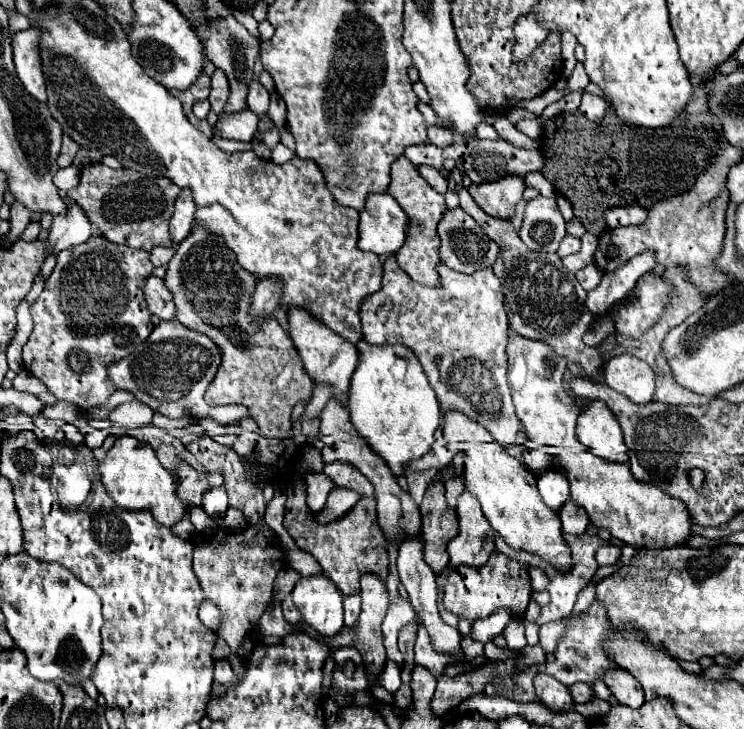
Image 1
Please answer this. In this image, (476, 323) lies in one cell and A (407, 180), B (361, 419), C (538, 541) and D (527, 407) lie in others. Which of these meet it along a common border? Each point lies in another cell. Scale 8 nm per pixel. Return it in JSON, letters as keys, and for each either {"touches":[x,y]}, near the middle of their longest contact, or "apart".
{"A":{"touches":[416,280]},"B":{"touches":[417,360]},"C":{"touches":[479,424]},"D":{"touches":[509,385]}}

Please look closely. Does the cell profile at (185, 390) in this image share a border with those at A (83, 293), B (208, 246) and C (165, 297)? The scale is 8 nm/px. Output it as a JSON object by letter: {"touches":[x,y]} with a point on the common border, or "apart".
{"A":{"touches":[123,358]},"B":{"touches":[219,355]},"C":{"touches":[168,320]}}

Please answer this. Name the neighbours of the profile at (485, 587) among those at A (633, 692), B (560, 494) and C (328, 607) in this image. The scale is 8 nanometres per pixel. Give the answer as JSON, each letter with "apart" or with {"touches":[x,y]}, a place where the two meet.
{"A":"apart","B":"apart","C":"apart"}

